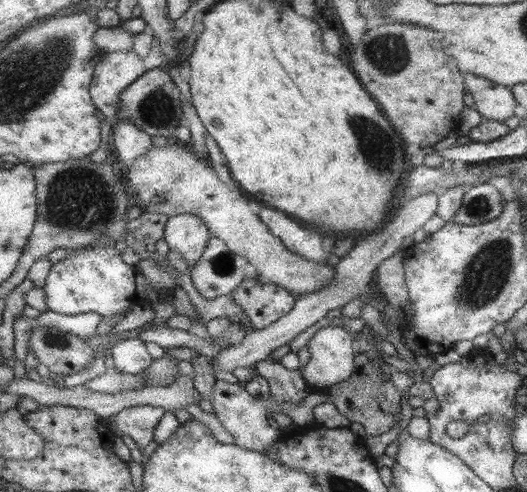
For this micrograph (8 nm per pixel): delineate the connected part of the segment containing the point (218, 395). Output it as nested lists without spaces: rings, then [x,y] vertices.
[[[219,380],[215,381],[211,391],[209,401],[214,409],[213,414],[219,419],[227,433],[232,435],[233,444],[261,454],[264,454],[267,449],[271,449],[272,443],[278,439],[277,431],[273,427],[269,427],[269,423],[267,423],[267,413],[271,413],[276,406],[271,397],[255,401],[255,397],[247,391],[239,389],[237,385]]]

